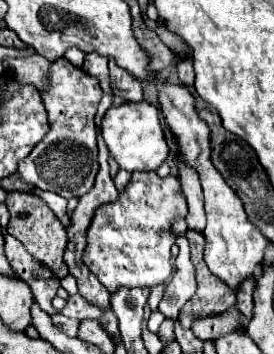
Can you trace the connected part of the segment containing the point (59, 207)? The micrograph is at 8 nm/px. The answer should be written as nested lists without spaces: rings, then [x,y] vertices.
[[[34,190],[34,194],[36,196],[40,196],[40,198],[44,198],[44,202],[48,202],[48,206],[54,210],[54,214],[60,218],[60,222],[66,226],[66,228],[70,228],[70,214],[68,214],[68,210],[66,210],[66,206],[68,206],[68,200],[64,200],[64,198],[60,198],[58,194],[52,194],[52,192],[42,192],[42,190]]]

